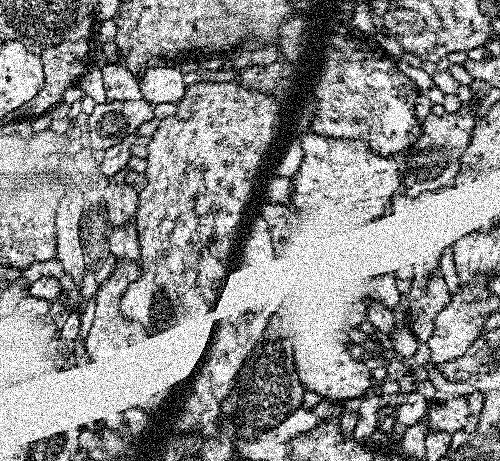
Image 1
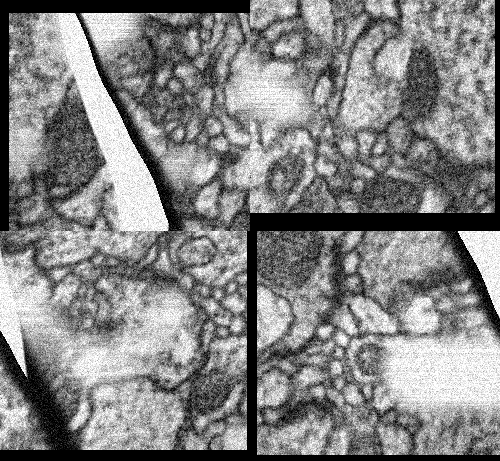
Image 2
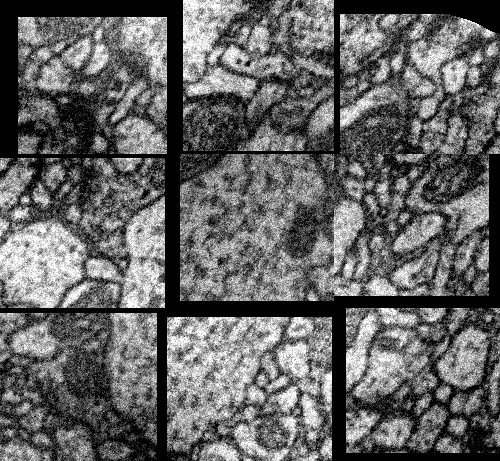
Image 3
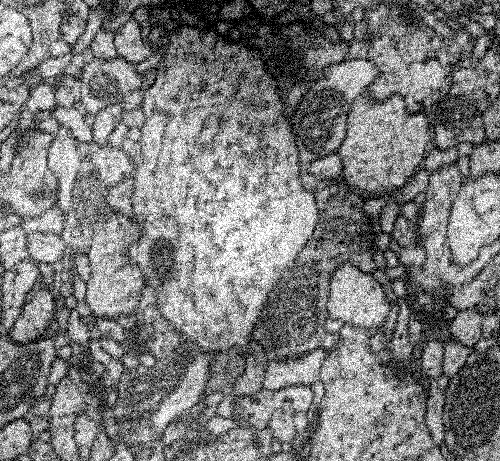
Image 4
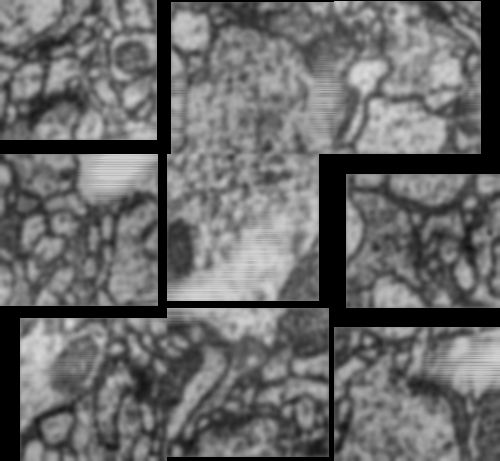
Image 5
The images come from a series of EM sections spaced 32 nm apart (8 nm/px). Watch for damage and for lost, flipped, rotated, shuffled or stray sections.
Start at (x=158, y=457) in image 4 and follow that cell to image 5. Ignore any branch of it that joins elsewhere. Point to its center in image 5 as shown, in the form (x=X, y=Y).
(x=178, y=450)

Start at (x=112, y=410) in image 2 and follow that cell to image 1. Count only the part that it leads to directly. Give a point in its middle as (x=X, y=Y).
(x=349, y=187)

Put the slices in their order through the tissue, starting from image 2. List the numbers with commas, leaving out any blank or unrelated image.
2, 1, 5, 3, 4

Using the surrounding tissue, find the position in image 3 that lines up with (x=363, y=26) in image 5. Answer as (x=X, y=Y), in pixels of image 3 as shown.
(x=24, y=387)

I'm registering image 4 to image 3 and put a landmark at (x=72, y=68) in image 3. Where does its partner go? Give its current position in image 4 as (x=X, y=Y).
(x=451, y=343)

